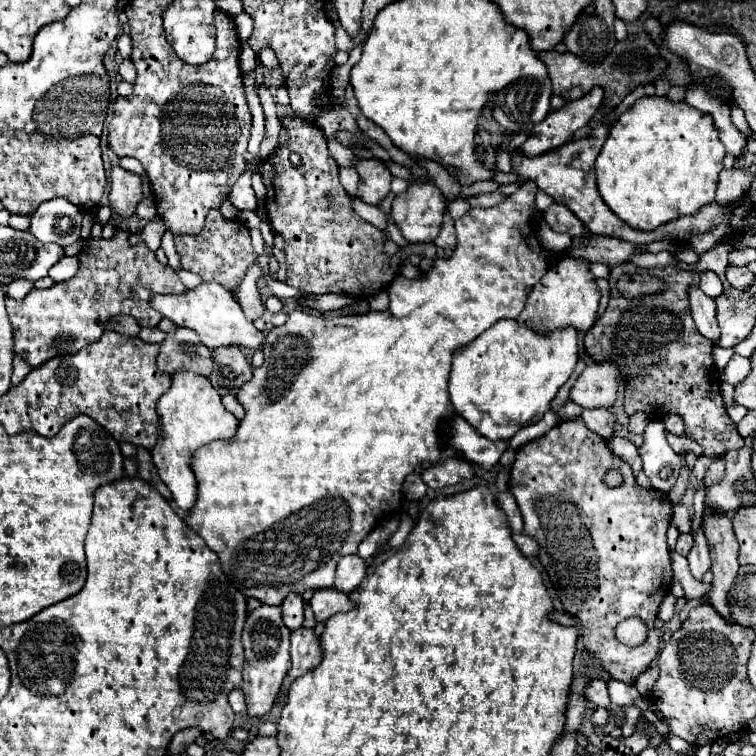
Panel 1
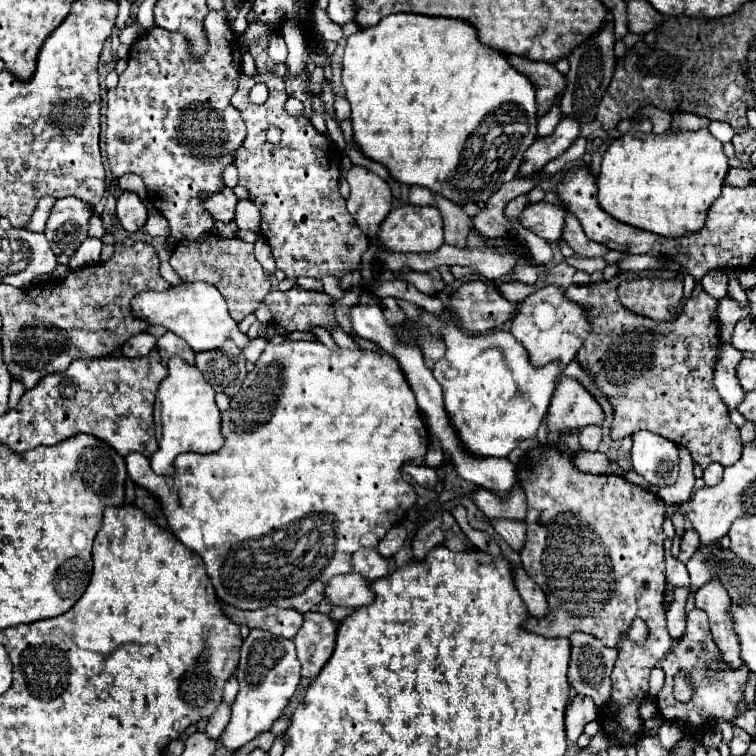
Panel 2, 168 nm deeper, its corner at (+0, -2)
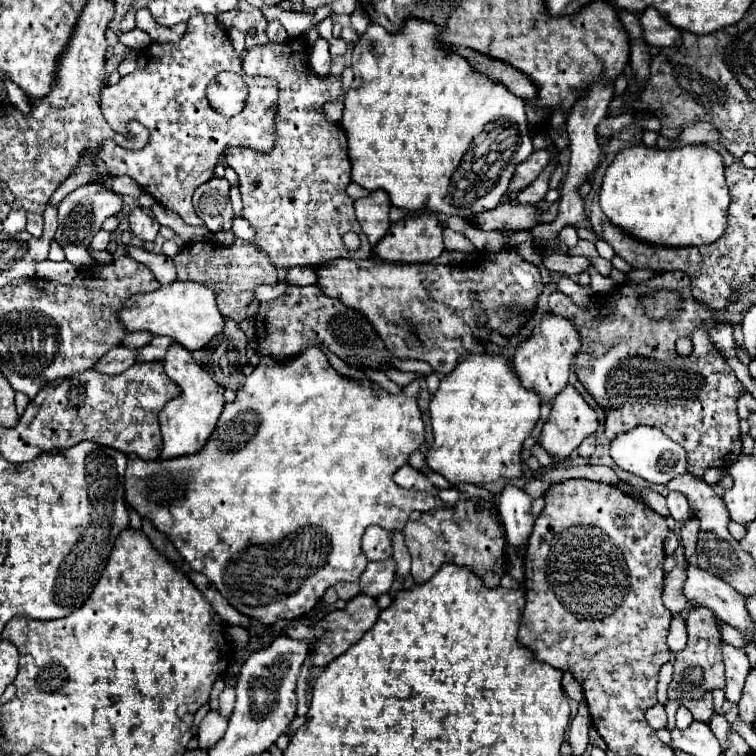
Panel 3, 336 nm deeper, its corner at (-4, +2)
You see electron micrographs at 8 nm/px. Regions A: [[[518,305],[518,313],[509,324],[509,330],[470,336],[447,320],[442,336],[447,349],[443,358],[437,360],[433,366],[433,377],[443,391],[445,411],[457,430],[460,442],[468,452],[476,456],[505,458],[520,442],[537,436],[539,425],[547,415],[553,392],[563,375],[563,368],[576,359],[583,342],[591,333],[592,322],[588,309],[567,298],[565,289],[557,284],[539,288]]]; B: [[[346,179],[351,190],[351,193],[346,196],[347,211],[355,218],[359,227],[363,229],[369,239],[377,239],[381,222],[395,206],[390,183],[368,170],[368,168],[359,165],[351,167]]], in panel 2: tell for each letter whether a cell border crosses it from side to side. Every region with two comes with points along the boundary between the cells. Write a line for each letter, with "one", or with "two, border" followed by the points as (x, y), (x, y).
A: two, border (509, 329), (535, 365), (542, 365), (555, 359), (563, 367)
B: one

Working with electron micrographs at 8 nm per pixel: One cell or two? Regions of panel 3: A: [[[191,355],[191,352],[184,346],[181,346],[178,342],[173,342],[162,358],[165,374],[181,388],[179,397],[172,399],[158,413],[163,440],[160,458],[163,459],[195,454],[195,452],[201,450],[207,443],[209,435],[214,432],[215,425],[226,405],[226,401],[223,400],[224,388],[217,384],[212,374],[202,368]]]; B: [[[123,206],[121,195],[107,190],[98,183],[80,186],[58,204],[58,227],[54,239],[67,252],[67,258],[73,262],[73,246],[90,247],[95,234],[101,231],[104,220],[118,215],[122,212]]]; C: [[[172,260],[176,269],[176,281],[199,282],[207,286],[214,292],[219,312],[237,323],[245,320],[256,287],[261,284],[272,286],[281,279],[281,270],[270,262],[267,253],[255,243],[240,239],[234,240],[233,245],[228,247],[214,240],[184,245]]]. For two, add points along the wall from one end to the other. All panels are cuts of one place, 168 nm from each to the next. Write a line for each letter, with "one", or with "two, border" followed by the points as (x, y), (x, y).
A: one
B: one
C: one

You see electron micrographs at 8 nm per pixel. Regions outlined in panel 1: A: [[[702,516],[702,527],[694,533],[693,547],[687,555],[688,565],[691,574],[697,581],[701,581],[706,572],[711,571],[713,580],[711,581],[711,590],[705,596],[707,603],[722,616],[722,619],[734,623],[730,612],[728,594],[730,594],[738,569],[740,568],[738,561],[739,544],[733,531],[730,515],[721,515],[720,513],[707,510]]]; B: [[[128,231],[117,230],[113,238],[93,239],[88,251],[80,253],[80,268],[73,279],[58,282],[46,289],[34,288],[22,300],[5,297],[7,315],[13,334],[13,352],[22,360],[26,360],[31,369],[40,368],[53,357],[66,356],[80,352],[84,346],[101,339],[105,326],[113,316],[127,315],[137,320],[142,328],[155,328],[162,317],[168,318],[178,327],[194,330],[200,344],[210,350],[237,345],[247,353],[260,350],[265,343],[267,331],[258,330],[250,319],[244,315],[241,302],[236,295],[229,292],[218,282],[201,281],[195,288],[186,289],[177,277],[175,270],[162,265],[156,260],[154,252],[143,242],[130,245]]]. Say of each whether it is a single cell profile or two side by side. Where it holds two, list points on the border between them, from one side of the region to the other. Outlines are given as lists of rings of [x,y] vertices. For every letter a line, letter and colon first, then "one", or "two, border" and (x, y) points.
A: two, border (702, 527), (710, 559), (709, 570)
B: two, border (186, 289), (180, 293), (156, 293), (149, 299), (149, 304), (162, 316)

